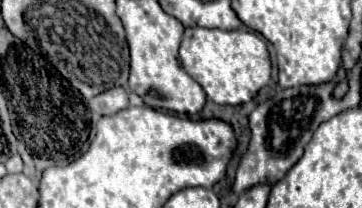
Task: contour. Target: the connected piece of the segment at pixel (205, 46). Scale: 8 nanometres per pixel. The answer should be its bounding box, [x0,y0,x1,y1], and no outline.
[179,28,271,104]

